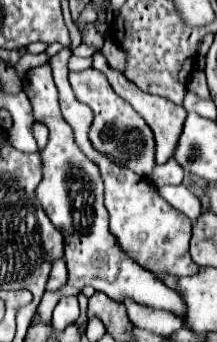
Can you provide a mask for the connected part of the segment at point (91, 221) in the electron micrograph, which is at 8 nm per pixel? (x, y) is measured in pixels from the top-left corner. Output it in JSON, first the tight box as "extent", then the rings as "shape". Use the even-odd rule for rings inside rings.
{"extent":[26,63,184,323],"shape":[[[50,63],[34,67],[26,75],[26,95],[32,105],[32,115],[36,121],[44,123],[50,131],[48,145],[40,151],[42,157],[42,181],[36,189],[36,195],[50,217],[50,221],[62,231],[66,243],[66,267],[68,267],[68,283],[56,293],[44,293],[38,315],[44,323],[50,323],[52,311],[60,297],[78,295],[82,287],[92,285],[96,291],[106,293],[110,299],[122,303],[126,299],[136,301],[144,307],[166,309],[184,321],[184,299],[174,289],[166,287],[156,275],[148,269],[140,267],[132,261],[120,245],[116,245],[116,237],[112,237],[108,229],[108,211],[104,209],[104,183],[100,177],[100,169],[80,151],[74,141],[72,127],[64,121],[58,105],[56,85],[52,81]]]}

